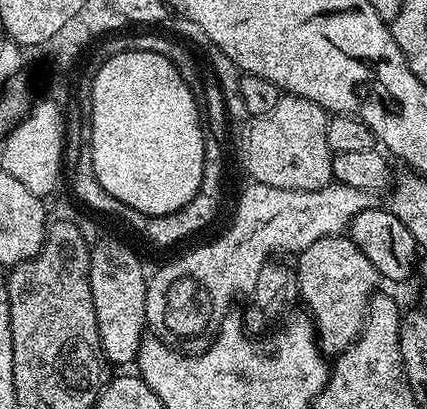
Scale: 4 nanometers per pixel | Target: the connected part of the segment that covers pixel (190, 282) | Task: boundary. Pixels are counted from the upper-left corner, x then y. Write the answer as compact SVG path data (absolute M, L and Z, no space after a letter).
M257 183L247 184L247 189L238 197L238 206L234 209L234 222L223 237L162 265L146 283L146 323L149 332L162 340L171 349L187 355L197 355L206 349L215 337L224 318L231 312L230 304L241 293L249 294L257 281L257 276L267 264L269 253L304 252L316 239L342 235L350 228L351 221L360 211L371 208L371 194L365 189L331 183L316 191L299 189L277 189Z

